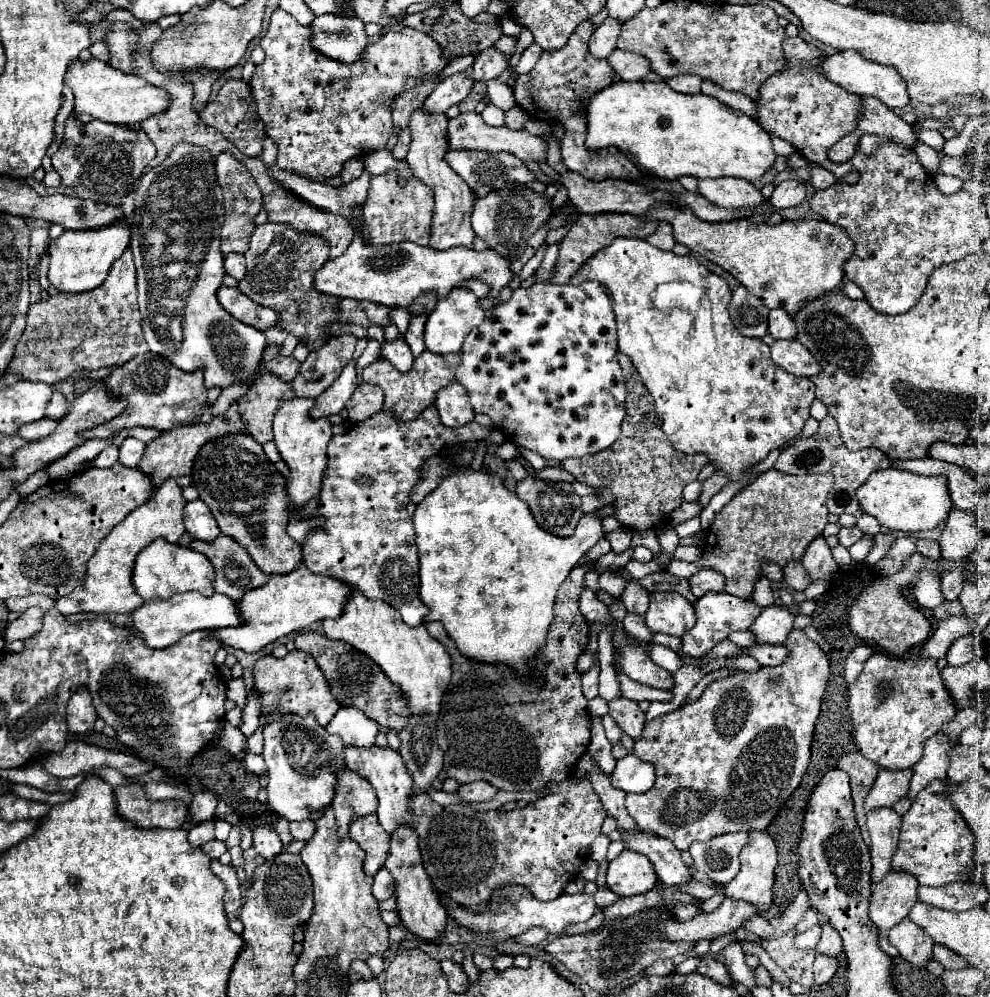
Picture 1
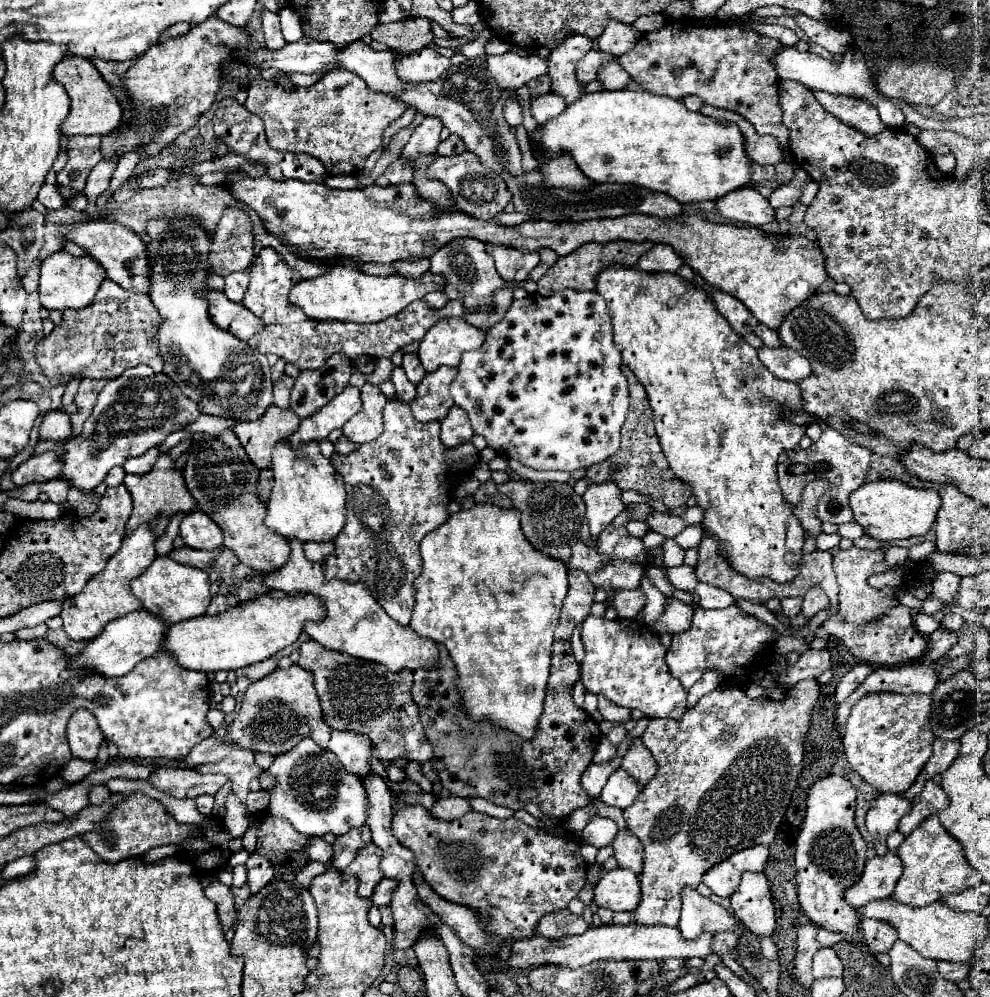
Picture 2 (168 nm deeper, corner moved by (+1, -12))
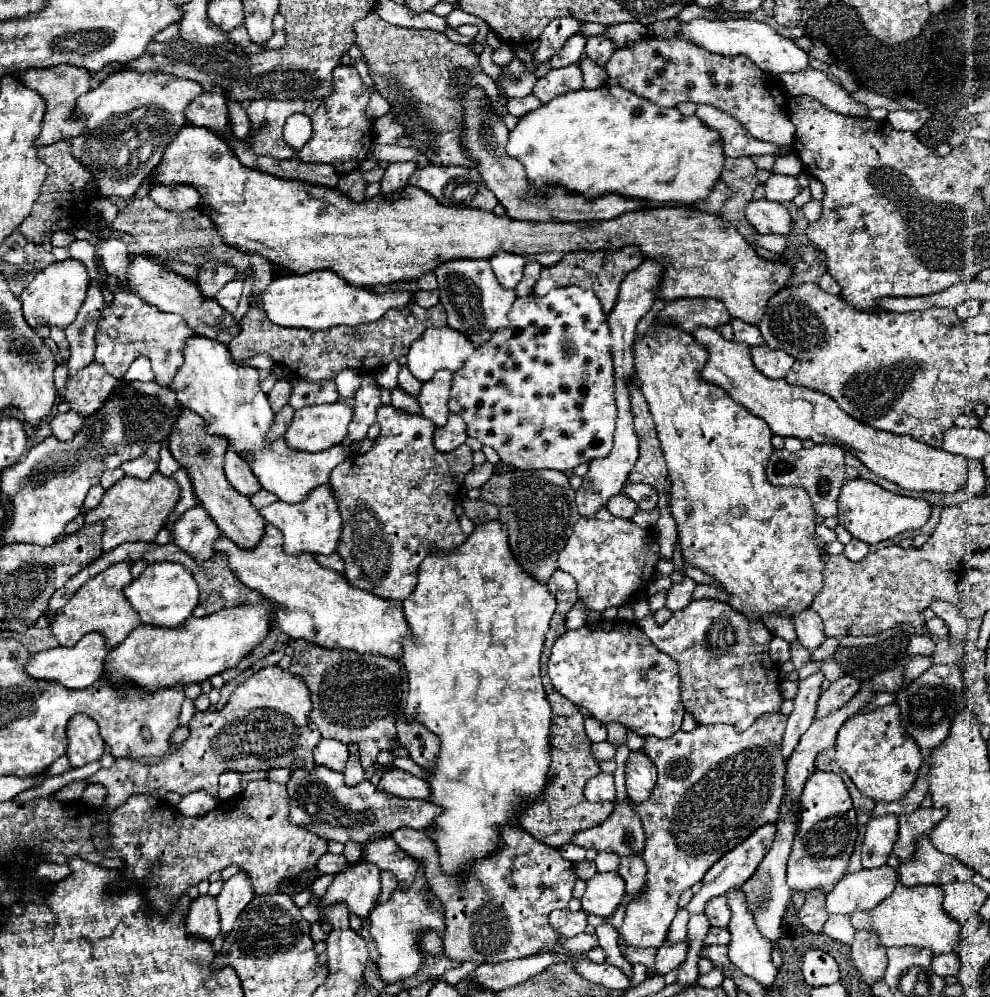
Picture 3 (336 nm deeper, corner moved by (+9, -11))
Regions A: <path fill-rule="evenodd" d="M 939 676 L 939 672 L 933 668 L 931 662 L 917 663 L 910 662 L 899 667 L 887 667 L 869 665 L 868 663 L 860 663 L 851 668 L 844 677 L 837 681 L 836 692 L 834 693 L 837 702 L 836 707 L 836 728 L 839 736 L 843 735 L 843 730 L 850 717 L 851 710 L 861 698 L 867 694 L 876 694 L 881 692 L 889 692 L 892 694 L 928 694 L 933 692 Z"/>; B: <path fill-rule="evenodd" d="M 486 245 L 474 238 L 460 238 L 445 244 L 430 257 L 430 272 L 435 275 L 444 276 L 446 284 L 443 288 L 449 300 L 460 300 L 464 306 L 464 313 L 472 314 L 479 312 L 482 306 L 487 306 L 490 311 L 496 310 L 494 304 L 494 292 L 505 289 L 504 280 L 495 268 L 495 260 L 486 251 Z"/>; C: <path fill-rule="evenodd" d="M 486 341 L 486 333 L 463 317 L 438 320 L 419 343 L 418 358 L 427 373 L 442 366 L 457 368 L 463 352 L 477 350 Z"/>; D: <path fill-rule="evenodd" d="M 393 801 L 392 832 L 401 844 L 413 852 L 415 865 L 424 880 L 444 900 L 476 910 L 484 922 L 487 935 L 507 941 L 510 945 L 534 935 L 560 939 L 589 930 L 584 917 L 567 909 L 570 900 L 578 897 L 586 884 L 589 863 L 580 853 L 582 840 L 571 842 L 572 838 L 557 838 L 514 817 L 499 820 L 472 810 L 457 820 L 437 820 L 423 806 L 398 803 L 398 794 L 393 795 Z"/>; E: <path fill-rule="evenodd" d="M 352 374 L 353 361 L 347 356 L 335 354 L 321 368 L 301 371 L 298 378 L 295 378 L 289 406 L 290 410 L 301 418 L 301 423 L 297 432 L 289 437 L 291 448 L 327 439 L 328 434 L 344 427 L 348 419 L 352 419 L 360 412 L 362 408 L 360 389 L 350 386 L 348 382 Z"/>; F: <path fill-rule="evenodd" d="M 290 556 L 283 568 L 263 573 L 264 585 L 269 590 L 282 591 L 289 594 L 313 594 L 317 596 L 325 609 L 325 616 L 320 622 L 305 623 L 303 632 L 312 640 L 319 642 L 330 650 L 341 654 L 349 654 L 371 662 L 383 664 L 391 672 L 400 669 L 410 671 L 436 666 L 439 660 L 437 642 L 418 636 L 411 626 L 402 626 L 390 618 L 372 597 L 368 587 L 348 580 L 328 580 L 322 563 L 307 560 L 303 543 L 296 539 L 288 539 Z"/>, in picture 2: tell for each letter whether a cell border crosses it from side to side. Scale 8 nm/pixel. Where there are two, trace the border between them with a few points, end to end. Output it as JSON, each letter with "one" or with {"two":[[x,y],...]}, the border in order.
{"A":{"two":[[874,667],[854,691],[837,703]]},"B":"one","C":"one","D":{"two":[[566,909],[560,908],[546,914],[538,922],[534,931],[535,934]]},"E":{"two":[[348,384],[317,411],[301,419]]},"F":"one"}

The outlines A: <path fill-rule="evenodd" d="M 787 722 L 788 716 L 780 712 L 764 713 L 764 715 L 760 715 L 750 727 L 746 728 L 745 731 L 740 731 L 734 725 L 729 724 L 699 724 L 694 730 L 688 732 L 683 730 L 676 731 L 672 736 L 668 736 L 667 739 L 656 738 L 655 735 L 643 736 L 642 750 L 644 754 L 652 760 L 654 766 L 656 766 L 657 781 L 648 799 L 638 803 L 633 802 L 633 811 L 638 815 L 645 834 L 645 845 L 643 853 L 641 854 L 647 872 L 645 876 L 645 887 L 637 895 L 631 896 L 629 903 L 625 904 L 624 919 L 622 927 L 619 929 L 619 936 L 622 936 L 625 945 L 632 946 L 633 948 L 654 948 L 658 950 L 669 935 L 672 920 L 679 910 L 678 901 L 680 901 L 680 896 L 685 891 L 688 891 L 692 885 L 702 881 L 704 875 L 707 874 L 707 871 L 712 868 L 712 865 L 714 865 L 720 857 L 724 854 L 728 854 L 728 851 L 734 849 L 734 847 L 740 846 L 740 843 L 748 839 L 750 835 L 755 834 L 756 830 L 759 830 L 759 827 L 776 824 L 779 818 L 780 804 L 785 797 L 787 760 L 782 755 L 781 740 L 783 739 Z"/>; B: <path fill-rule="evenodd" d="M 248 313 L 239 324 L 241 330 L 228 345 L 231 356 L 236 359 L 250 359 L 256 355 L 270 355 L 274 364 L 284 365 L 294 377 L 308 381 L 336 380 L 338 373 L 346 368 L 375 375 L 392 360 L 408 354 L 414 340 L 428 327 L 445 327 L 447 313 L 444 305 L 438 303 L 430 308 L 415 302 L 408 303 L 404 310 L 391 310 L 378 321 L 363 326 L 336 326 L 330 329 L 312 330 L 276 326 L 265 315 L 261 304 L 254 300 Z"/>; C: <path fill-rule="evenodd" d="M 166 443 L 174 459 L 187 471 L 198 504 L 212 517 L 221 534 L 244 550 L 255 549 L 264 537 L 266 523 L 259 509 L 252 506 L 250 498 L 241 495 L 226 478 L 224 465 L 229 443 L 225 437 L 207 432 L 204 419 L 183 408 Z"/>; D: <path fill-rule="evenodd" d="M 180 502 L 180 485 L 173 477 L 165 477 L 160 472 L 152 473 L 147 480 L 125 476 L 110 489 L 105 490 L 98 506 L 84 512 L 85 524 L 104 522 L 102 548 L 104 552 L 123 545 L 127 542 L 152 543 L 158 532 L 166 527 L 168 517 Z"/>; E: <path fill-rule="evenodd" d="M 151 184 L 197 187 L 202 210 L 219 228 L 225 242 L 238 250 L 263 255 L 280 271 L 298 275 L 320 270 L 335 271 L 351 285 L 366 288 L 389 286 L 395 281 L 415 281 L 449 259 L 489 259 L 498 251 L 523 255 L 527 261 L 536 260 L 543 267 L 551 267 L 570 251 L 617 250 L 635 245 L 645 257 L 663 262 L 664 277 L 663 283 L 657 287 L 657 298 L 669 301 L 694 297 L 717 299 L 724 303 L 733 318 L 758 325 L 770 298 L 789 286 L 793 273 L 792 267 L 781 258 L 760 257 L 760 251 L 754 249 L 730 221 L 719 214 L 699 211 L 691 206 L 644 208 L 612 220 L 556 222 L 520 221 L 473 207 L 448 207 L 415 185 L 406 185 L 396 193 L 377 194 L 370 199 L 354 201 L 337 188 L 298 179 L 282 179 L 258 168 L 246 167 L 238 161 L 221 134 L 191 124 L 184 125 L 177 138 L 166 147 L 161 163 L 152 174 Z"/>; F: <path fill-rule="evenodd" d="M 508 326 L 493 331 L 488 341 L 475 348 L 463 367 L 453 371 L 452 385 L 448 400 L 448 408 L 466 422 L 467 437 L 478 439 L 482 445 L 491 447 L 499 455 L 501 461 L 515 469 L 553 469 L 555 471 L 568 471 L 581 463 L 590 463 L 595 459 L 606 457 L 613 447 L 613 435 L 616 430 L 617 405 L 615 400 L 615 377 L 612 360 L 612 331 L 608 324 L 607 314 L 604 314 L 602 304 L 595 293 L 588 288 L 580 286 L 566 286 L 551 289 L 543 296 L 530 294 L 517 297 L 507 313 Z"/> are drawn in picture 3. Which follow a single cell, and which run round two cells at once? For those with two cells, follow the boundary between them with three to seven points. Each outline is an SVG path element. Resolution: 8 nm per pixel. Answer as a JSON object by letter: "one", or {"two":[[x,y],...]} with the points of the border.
{"A":"one","B":"one","C":"one","D":"one","E":"one","F":"one"}

